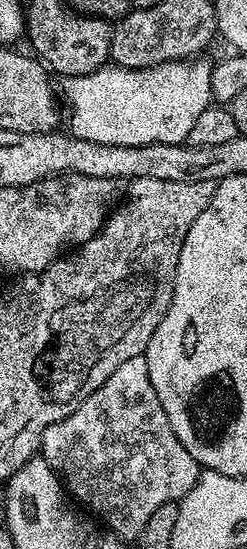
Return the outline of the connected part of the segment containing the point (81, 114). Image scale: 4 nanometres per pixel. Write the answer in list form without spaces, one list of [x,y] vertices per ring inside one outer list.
[[[206,59],[169,61],[147,69],[125,69],[107,63],[88,75],[65,78],[60,93],[65,108],[66,105],[70,108],[69,132],[80,139],[112,147],[183,144],[196,118],[212,103],[212,65],[202,60]]]

